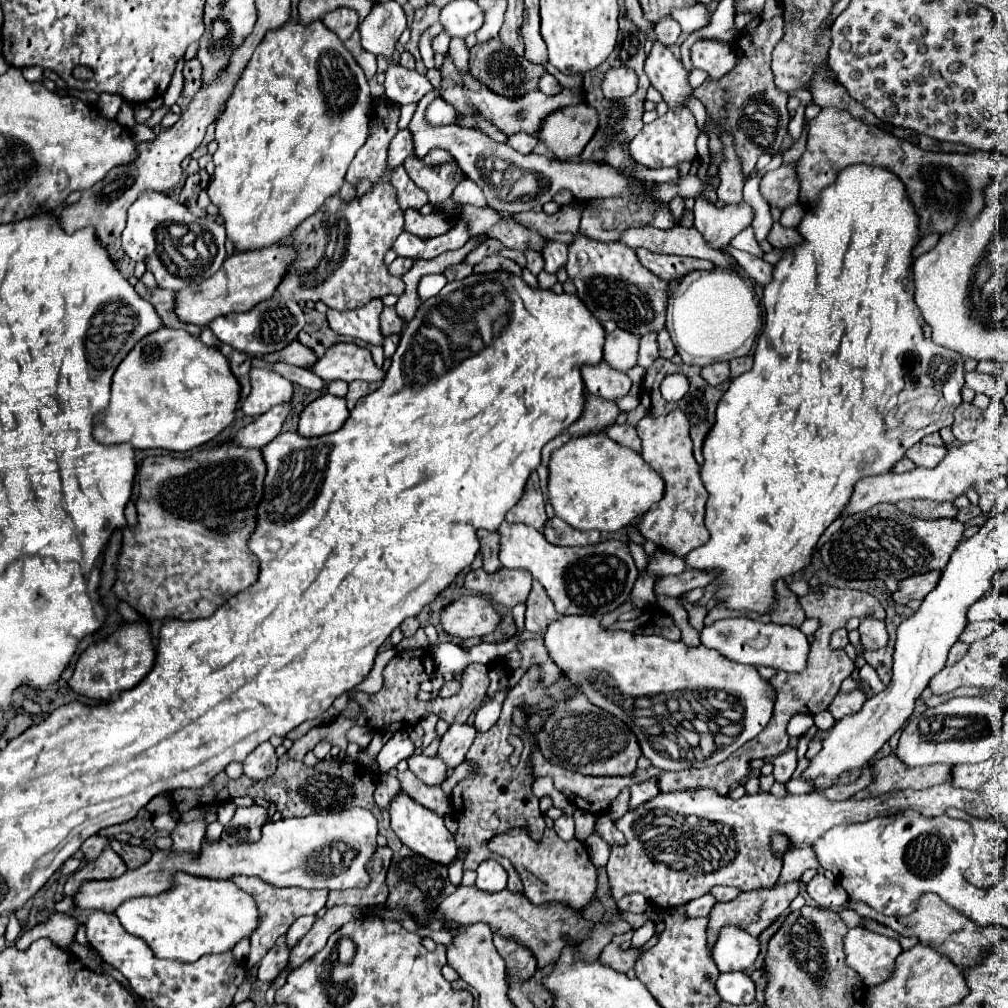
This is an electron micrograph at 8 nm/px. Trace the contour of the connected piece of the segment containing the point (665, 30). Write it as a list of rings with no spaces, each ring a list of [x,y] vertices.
[[[664,17],[662,21],[658,21],[654,31],[658,35],[658,41],[662,41],[662,45],[670,47],[670,45],[676,43],[676,39],[680,35],[680,25],[672,17]]]

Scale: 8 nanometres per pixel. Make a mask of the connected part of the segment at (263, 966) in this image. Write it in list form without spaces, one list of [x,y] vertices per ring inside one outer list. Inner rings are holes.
[[[286,935],[278,937],[278,941],[274,943],[274,947],[266,953],[266,957],[260,961],[258,967],[258,979],[264,983],[270,983],[288,963],[288,945],[286,945]]]

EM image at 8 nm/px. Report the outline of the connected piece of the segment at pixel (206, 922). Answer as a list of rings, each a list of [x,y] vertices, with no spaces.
[[[176,873],[174,881],[174,887],[166,893],[156,897],[134,897],[116,909],[122,927],[144,939],[158,959],[194,963],[208,953],[232,951],[238,941],[250,939],[254,929],[258,929],[260,917],[256,901],[232,881],[210,881],[186,873]]]

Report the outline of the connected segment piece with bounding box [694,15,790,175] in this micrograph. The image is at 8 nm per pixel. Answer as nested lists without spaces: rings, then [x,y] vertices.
[[[774,17],[770,21],[762,21],[754,33],[740,33],[736,39],[736,51],[738,51],[738,63],[722,81],[712,81],[710,77],[694,89],[694,95],[704,103],[706,113],[714,117],[716,127],[726,127],[734,135],[736,143],[736,155],[742,159],[742,169],[746,175],[754,171],[754,165],[760,155],[774,155],[782,139],[786,135],[790,115],[786,109],[788,93],[780,91],[774,85],[774,75],[770,71],[770,53],[774,45],[782,39],[782,17]]]

